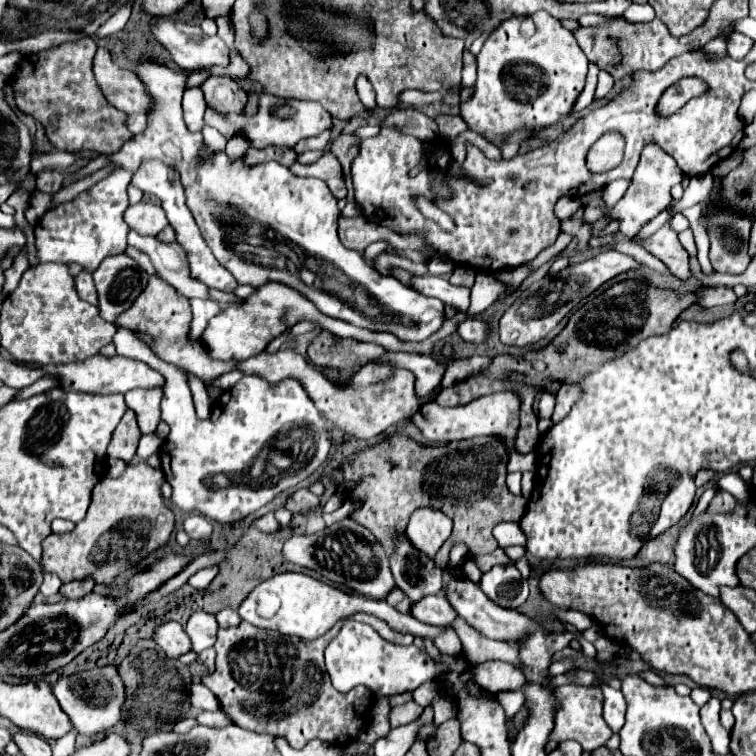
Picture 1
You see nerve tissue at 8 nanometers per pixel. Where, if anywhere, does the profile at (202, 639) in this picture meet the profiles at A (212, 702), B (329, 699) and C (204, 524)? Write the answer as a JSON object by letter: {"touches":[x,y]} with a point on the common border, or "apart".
{"A":"apart","B":{"touches":[216,637]},"C":"apart"}

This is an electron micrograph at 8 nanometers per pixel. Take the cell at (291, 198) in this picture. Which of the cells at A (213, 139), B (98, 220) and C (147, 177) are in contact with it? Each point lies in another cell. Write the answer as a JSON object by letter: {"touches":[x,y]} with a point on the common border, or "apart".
{"A":{"touches":[204,140]},"B":{"touches":[126,168]},"C":{"touches":[192,214]}}

